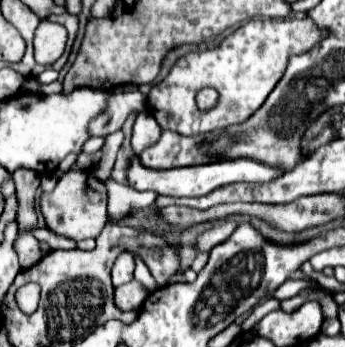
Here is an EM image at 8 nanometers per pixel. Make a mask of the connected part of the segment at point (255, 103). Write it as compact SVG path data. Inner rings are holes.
M310 17L300 21L252 19L240 25L236 33L228 35L218 47L210 51L188 53L188 57L182 57L170 75L162 83L154 85L148 93L148 109L162 129L170 129L180 135L200 135L244 123L244 119L262 107L264 99L280 81L288 57L308 51L320 41L322 35L324 31L320 31ZM204 87L218 91L218 103L206 111L198 109L196 105L196 95Z

